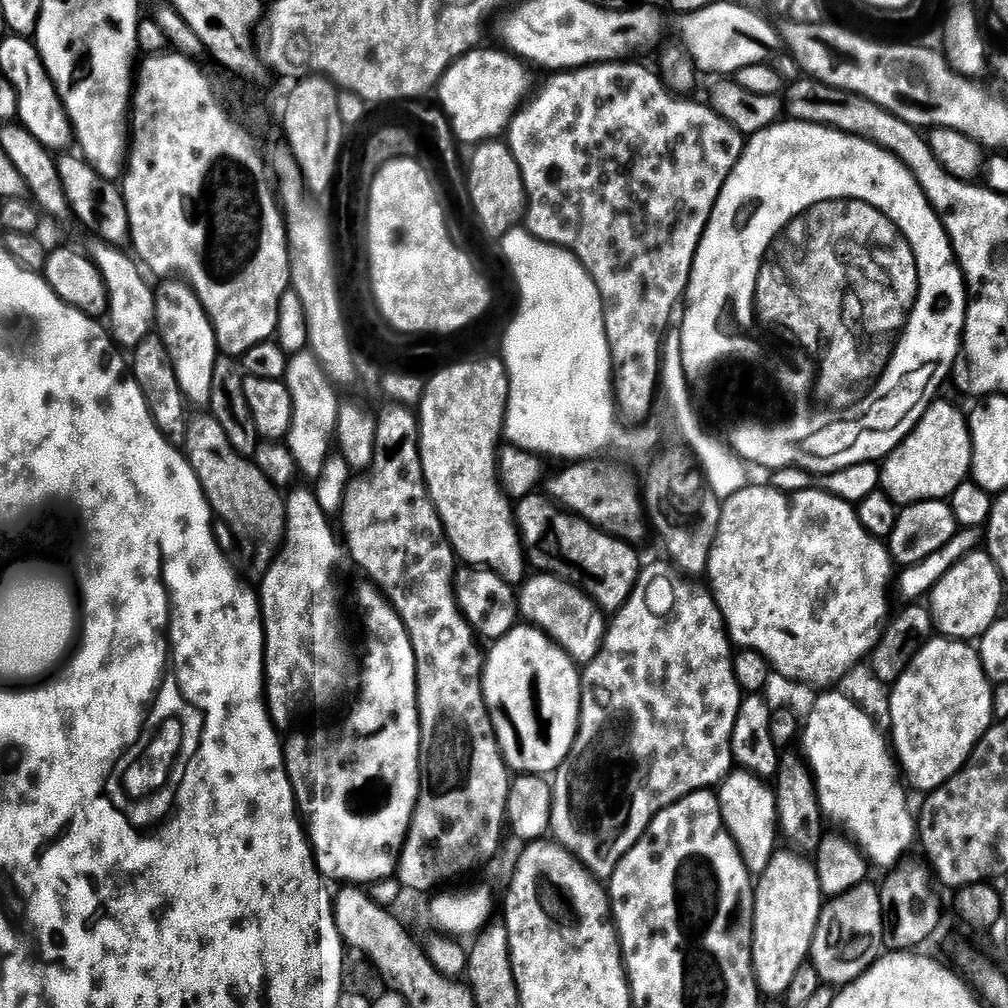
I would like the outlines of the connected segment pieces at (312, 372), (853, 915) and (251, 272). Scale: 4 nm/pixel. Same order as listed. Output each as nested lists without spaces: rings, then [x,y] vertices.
[[[311,351],[295,353],[287,361],[283,381],[290,390],[292,399],[292,425],[286,437],[286,447],[292,451],[292,456],[296,459],[299,475],[305,476],[309,482],[315,482],[323,474],[324,463],[333,451],[342,402],[336,397],[337,389],[328,380]]]
[[[865,882],[846,890],[825,903],[812,939],[810,964],[828,986],[843,986],[858,979],[873,962],[880,959],[884,943],[885,912],[880,889]]]
[[[289,254],[284,255],[284,268],[245,268],[232,277],[216,282],[209,275],[189,277],[189,285],[215,330],[216,344],[221,353],[241,357],[249,348],[269,341],[279,324],[278,306],[291,287]]]

